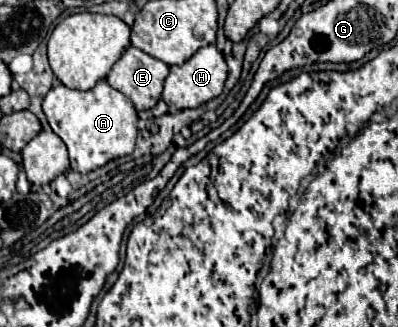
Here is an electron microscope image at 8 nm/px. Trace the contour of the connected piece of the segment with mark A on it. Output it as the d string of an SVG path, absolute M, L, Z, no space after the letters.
M105 80L97 82L95 88L81 92L71 90L63 84L49 90L43 100L43 112L53 132L65 142L71 158L71 168L77 172L91 172L105 166L109 160L133 154L137 138L137 110L133 102L119 90L111 88Z

